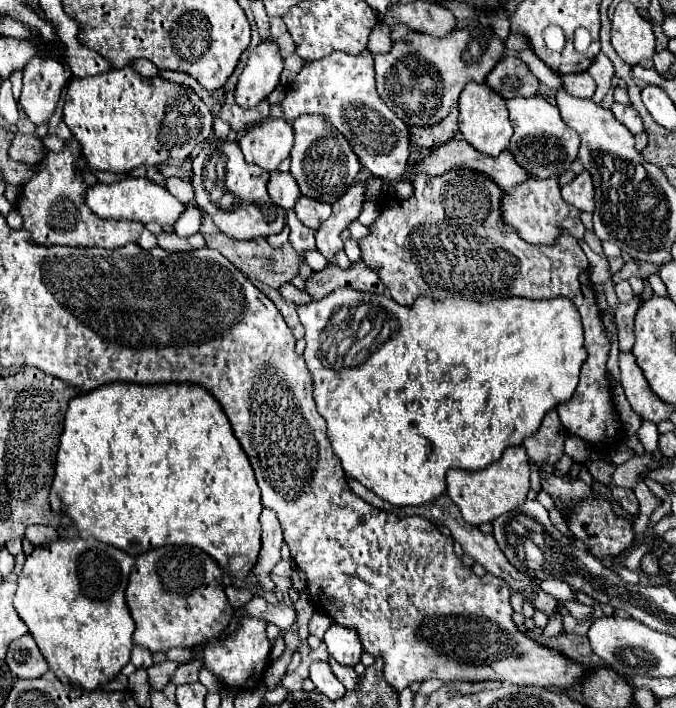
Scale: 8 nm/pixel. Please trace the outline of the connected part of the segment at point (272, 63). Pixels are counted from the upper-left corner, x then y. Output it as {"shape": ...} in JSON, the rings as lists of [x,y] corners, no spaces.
{"shape":[[[273,39],[261,41],[259,47],[249,55],[247,67],[239,75],[235,101],[243,107],[255,107],[259,101],[267,99],[267,95],[279,85],[279,77],[283,71],[283,57]]]}

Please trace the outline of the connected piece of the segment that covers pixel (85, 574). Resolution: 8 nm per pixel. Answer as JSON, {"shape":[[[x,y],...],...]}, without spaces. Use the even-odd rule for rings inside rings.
{"shape":[[[55,539],[33,549],[19,573],[19,589],[15,593],[15,609],[27,623],[29,633],[37,641],[51,671],[65,683],[81,685],[87,691],[111,681],[127,663],[133,649],[135,623],[125,601],[125,589],[135,559],[121,549],[89,539]]]}

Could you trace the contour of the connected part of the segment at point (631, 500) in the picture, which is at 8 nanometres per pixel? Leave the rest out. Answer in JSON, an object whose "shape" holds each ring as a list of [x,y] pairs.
{"shape":[[[615,485],[613,497],[621,503],[621,507],[623,507],[629,515],[637,515],[637,511],[639,511],[639,501],[637,501],[633,489],[625,489],[625,487],[617,487],[617,485]]]}

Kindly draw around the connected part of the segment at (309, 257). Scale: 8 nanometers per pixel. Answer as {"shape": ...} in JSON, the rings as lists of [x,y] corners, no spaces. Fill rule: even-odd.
{"shape":[[[317,249],[305,251],[305,253],[303,253],[303,257],[305,257],[305,261],[309,263],[309,267],[311,267],[313,271],[321,271],[321,269],[325,269],[325,267],[327,267],[325,257],[323,257],[323,255],[321,255]]]}

